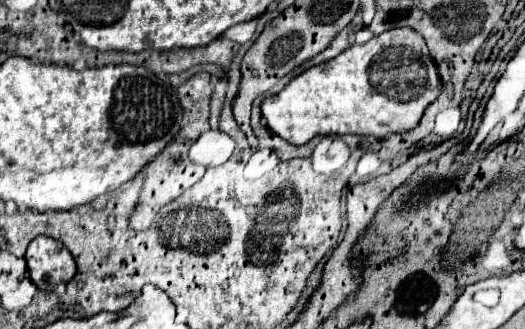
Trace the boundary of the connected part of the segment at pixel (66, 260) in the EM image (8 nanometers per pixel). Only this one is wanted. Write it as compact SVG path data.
M37 236L29 244L25 260L31 280L45 292L53 292L59 282L69 282L77 272L71 252L49 236Z

